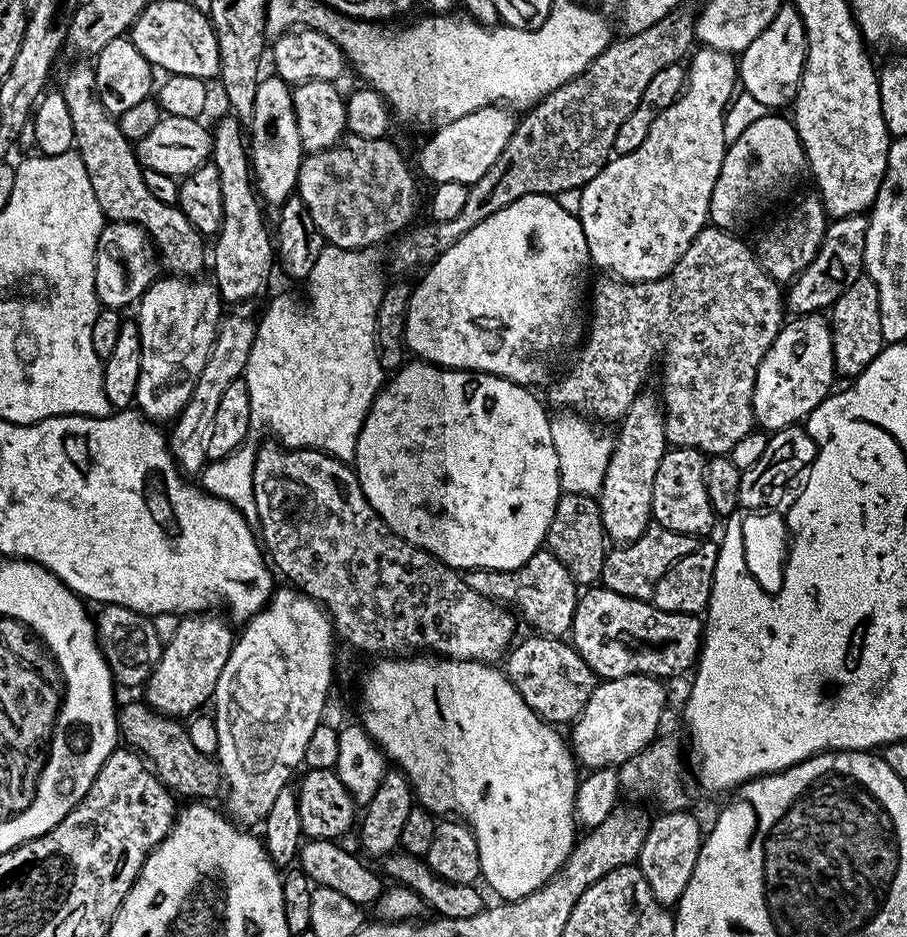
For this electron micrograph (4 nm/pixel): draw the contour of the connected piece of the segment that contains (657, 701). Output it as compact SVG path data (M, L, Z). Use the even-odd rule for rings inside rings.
M630 674L626 678L600 680L594 694L590 694L590 702L586 702L586 710L571 725L570 747L573 756L585 769L611 768L624 764L630 758L640 755L642 749L657 739L661 731L660 719L664 716L664 703L668 700L668 692L664 689L665 681L655 676Z

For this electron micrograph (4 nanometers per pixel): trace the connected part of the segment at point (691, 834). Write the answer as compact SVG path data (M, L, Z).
M688 810L664 812L660 814L660 817L657 815L653 819L646 834L646 842L642 842L638 866L642 870L646 882L650 882L650 890L659 904L674 906L682 898L682 890L686 890L686 886L690 883L690 874L694 874L694 862L698 862L698 854L704 844L704 838L705 833L702 828L700 832L699 822L688 813Z

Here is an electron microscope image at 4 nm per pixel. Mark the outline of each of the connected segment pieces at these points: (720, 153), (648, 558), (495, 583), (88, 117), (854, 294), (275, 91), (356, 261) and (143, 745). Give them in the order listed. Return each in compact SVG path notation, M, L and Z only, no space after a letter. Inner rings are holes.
M703 46L697 47L691 53L690 59L686 64L684 91L681 92L680 97L674 103L666 106L666 110L662 110L662 114L658 114L658 118L654 118L654 122L650 126L650 134L646 134L646 142L642 142L642 146L638 146L638 150L630 150L629 152L613 155L608 163L604 165L603 170L598 174L594 174L594 178L590 178L590 182L586 182L583 188L580 189L581 206L579 217L582 230L586 234L588 259L593 265L596 263L604 271L601 273L611 274L615 279L626 280L629 284L637 284L647 280L660 280L671 272L672 267L682 258L682 254L686 254L692 239L709 223L710 198L714 194L714 186L716 185L718 174L722 170L722 162L726 151L724 143L724 112L734 99L734 93L737 91L735 88L738 88L737 57L731 52L723 52L722 50L714 50Z
M653 522L631 544L622 544L609 551L608 557L604 559L600 580L603 587L614 590L626 598L651 601L658 578L662 578L662 574L666 574L670 566L686 558L686 554L694 554L697 543L695 536L682 534L678 530L666 530L666 526Z
M541 550L535 552L525 564L514 570L490 570L470 568L463 573L466 586L478 590L478 594L488 596L496 603L515 610L541 636L564 638L572 631L572 619L576 613L578 585L576 579L562 566L554 553Z
M95 67L72 68L64 76L62 85L66 110L70 110L70 122L72 123L72 138L74 150L82 158L82 166L86 166L86 174L90 174L90 186L94 186L94 198L98 198L98 206L104 211L109 221L118 224L136 224L148 233L148 239L154 245L158 255L158 264L165 273L181 278L192 278L203 273L206 268L206 248L204 252L205 237L193 228L192 224L182 214L182 210L175 204L158 202L150 189L146 187L144 169L140 167L140 160L136 156L133 141L124 136L117 117L106 110L101 93L98 91L98 81Z
M862 274L850 282L850 286L846 286L846 290L836 299L830 309L830 327L837 373L847 378L860 376L862 370L866 370L866 366L870 366L870 362L874 362L874 358L878 358L880 351L886 347L882 334L878 286L874 286L868 275Z
M269 74L261 79L258 94L254 94L254 114L250 127L250 161L254 187L265 205L284 204L297 191L296 180L306 153L298 134L292 88L279 76Z
M326 246L322 254L318 254L318 262L314 262L314 270L310 270L306 281L308 287L308 301L303 304L292 296L276 296L264 308L264 313L256 320L256 337L254 346L250 350L250 358L246 362L246 370L242 379L250 390L250 410L252 411L253 425L268 424L275 439L285 448L319 448L322 452L328 452L334 458L345 462L356 459L356 447L358 446L358 434L364 425L364 419L368 416L376 396L386 380L386 371L379 364L376 340L376 315L379 302L384 294L386 279L384 280L384 268L380 265L380 256L375 247L371 248L334 248Z
M147 703L128 704L119 709L120 734L127 747L137 751L150 765L156 777L177 797L212 798L221 795L225 787L224 773L211 755L208 756L192 741L192 736L183 728L179 719L155 712Z

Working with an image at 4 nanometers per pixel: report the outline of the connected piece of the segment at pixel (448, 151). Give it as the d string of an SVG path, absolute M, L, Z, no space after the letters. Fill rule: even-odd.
M493 106L474 110L454 122L444 124L435 129L432 136L420 148L419 175L432 180L433 185L442 182L462 182L470 185L478 182L494 162L498 162L498 154L506 150L506 142L516 129L518 120L511 116L509 109L504 106Z

